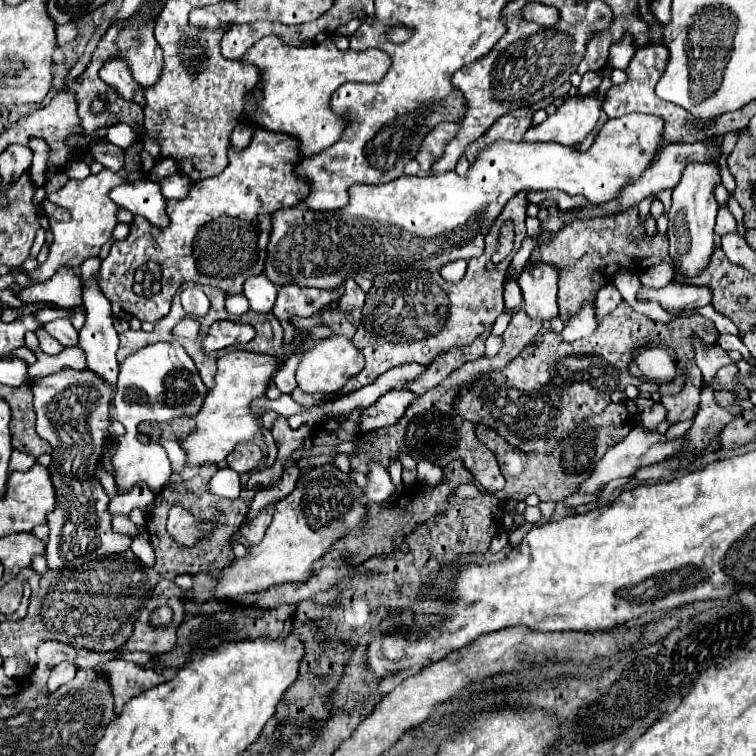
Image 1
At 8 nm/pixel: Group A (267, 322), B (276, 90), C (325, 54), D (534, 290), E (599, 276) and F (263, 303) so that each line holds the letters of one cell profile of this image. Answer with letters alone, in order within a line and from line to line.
A
B C
D
E
F

